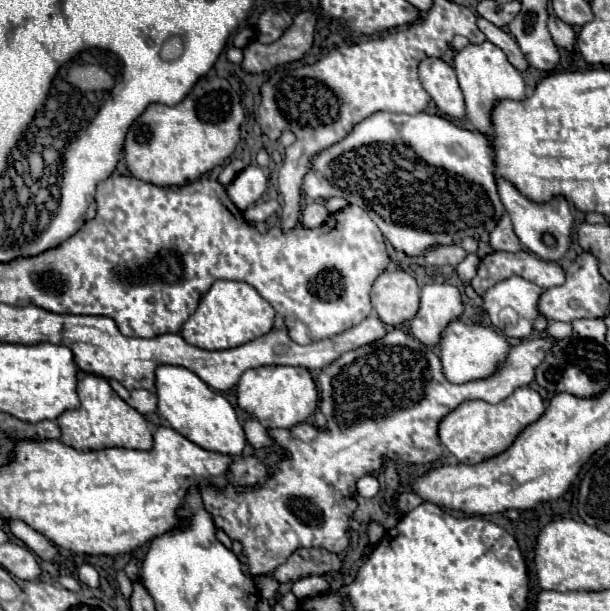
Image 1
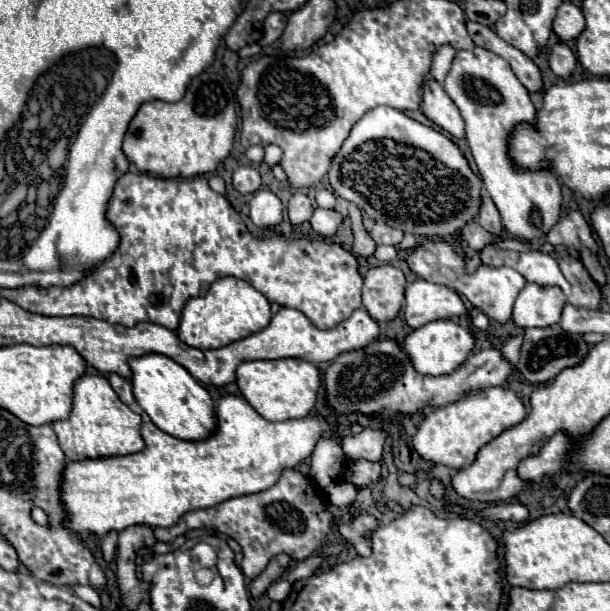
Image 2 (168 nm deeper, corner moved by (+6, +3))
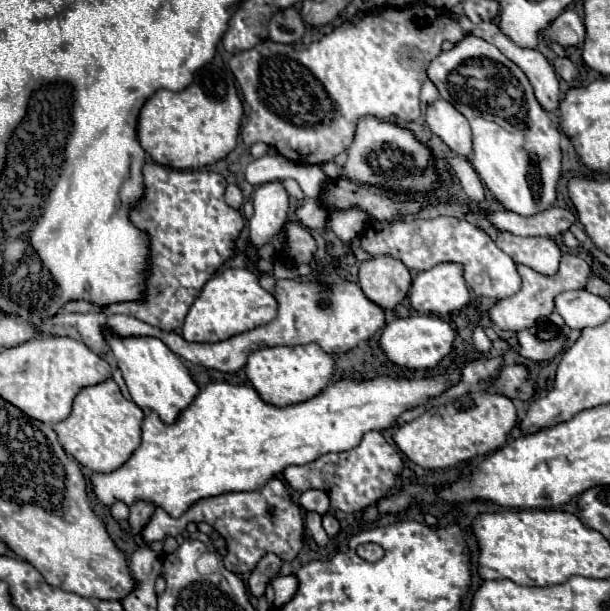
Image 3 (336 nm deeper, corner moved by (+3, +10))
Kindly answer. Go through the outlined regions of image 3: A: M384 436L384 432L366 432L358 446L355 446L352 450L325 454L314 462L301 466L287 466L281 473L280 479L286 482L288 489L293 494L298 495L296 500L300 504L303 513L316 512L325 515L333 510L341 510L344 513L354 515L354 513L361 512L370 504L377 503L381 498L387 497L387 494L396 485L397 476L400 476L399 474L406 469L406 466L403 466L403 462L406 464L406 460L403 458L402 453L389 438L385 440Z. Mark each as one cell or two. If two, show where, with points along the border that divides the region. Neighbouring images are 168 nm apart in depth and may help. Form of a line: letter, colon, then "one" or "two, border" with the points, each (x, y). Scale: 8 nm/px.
A: two, border (297, 494), (309, 488), (320, 489), (328, 497), (331, 510)

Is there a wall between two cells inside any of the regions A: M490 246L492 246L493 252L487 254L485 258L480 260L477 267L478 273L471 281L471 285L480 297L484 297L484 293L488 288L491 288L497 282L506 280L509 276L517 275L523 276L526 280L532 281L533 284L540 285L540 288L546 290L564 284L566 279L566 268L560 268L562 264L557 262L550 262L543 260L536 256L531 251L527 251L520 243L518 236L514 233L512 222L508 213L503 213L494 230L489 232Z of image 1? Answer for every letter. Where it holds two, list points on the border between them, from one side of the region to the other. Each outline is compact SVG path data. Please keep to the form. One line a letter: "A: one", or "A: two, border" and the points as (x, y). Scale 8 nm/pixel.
A: two, border (524, 248), (518, 251), (493, 251)

